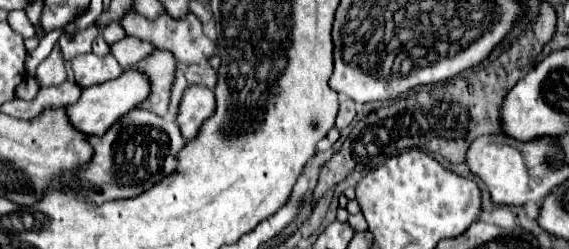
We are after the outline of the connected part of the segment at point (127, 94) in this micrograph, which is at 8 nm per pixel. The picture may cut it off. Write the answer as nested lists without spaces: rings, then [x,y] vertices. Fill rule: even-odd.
[[[133,68],[133,70],[127,70],[125,74],[121,74],[119,78],[113,78],[113,80],[107,80],[103,84],[95,84],[95,86],[83,88],[81,98],[75,104],[67,106],[67,116],[69,116],[71,124],[77,130],[81,130],[85,134],[101,136],[121,116],[125,116],[127,112],[135,110],[141,102],[145,102],[149,98],[149,92],[151,92],[151,80],[145,76],[145,72]]]

